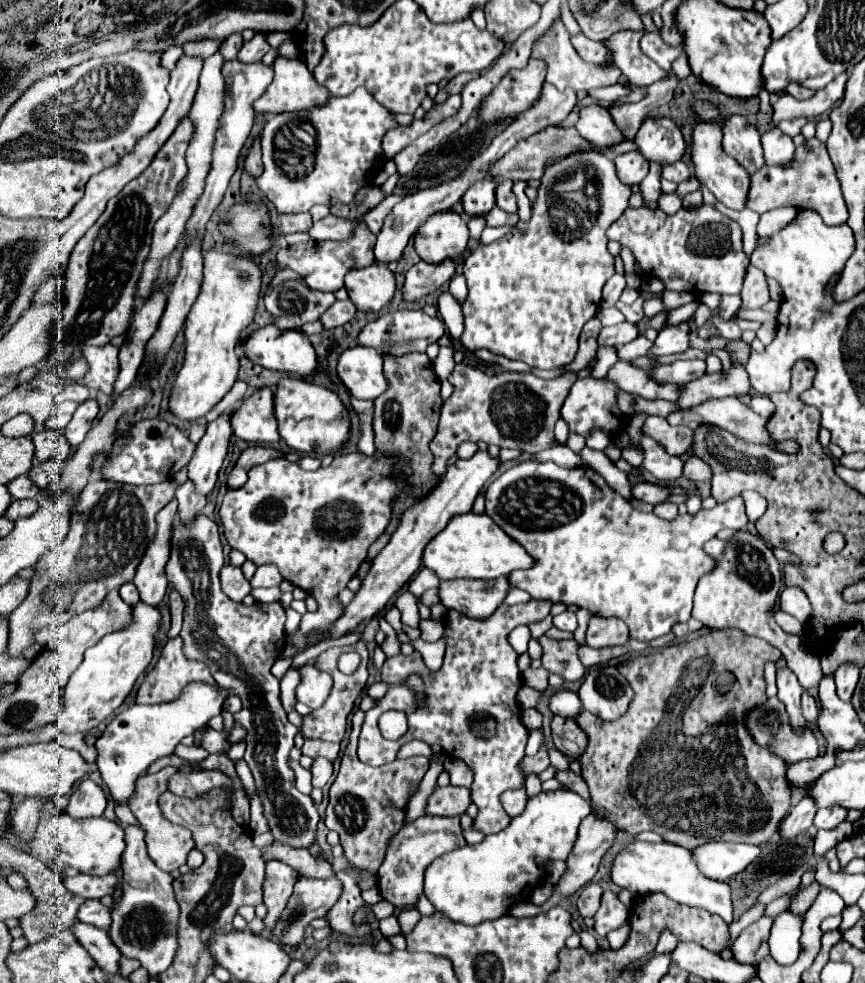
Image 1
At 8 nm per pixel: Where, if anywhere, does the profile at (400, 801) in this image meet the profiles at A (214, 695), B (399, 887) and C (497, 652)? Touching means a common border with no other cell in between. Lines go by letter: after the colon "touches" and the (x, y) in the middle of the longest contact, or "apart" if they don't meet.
A: apart
B: touches (388, 846)
C: touches (357, 753)

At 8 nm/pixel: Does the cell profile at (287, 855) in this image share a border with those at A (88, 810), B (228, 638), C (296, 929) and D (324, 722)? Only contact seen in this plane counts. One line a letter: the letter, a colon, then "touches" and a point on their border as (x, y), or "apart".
A: apart
B: touches (290, 846)
C: touches (316, 877)
D: apart

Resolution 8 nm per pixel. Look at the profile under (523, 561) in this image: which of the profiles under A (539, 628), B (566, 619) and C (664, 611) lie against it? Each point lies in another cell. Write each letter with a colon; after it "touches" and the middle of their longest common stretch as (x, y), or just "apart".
A: apart
B: apart
C: touches (515, 540)

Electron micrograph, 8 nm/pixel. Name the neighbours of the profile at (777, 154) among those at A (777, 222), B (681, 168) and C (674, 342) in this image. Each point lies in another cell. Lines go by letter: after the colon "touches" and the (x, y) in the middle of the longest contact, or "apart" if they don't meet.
A: apart
B: apart
C: apart

